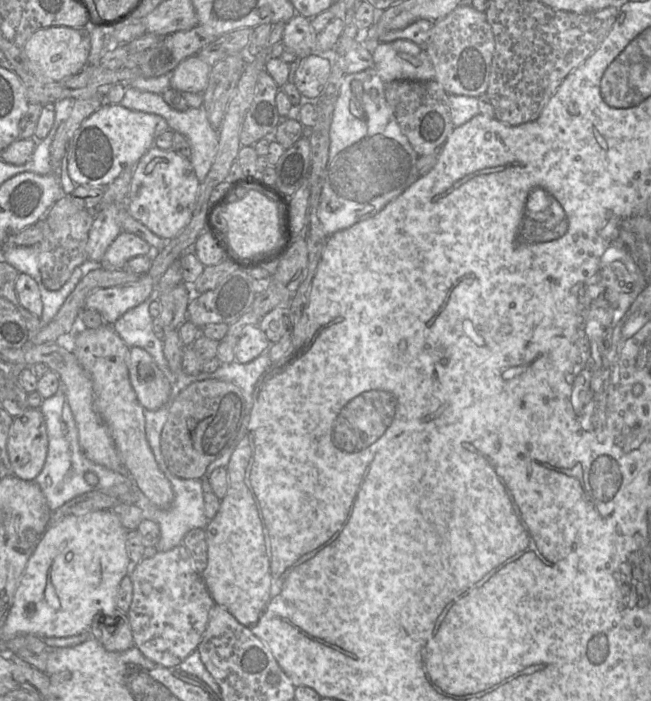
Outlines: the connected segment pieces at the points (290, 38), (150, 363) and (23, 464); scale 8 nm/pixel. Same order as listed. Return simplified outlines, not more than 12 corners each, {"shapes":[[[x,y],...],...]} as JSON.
{"shapes":[[[296,14],[285,23],[282,42],[297,58],[314,51],[310,19]],[[131,347],[129,378],[145,410],[171,401],[171,385],[152,356]],[[40,408],[13,419],[7,441],[13,475],[33,481],[48,452]]]}

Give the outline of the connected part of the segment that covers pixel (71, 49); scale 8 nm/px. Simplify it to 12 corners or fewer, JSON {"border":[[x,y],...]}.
{"border":[[88,29],[37,30],[22,48],[38,81],[88,63]]}

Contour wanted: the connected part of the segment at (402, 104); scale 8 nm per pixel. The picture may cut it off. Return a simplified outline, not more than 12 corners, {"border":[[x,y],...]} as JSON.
{"border":[[435,80],[386,83],[415,152],[440,150],[454,125]]}

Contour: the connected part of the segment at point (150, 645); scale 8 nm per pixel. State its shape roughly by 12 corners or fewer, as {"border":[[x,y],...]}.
{"border":[[180,544],[133,564],[134,646],[178,668],[215,601]]}

